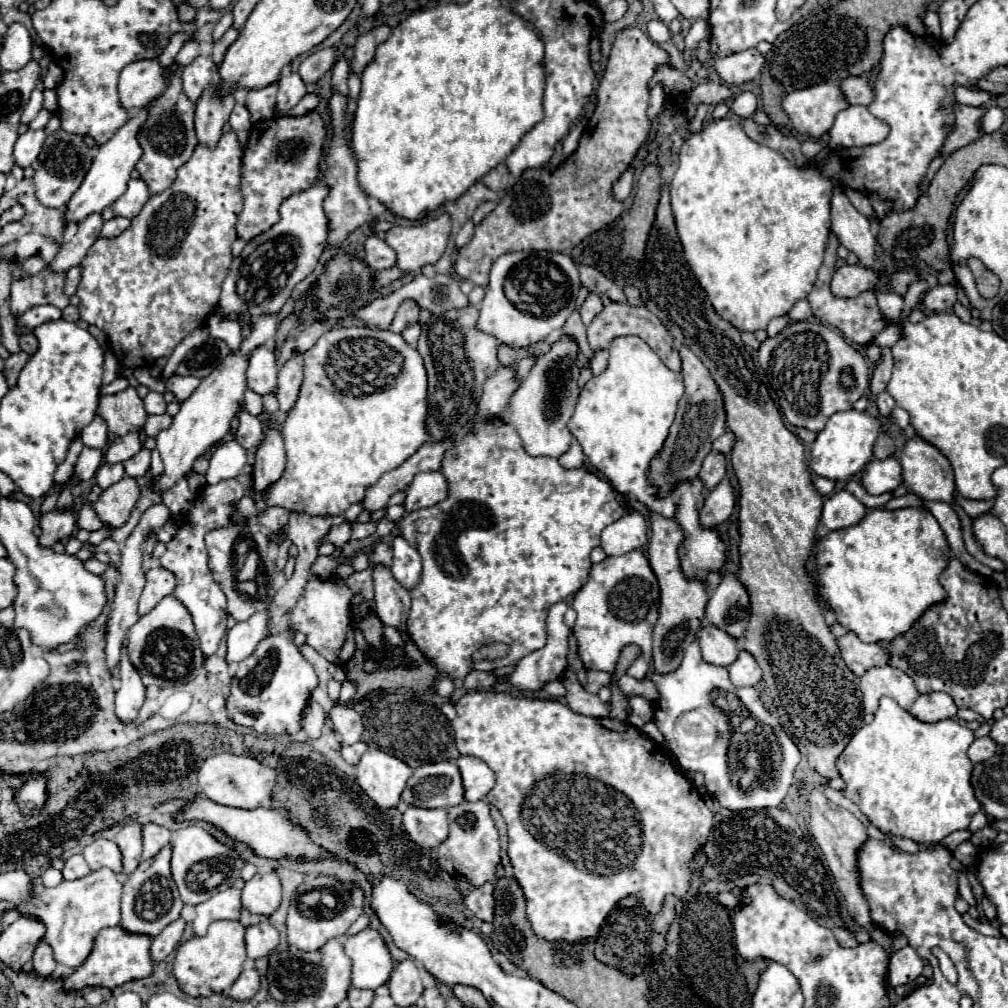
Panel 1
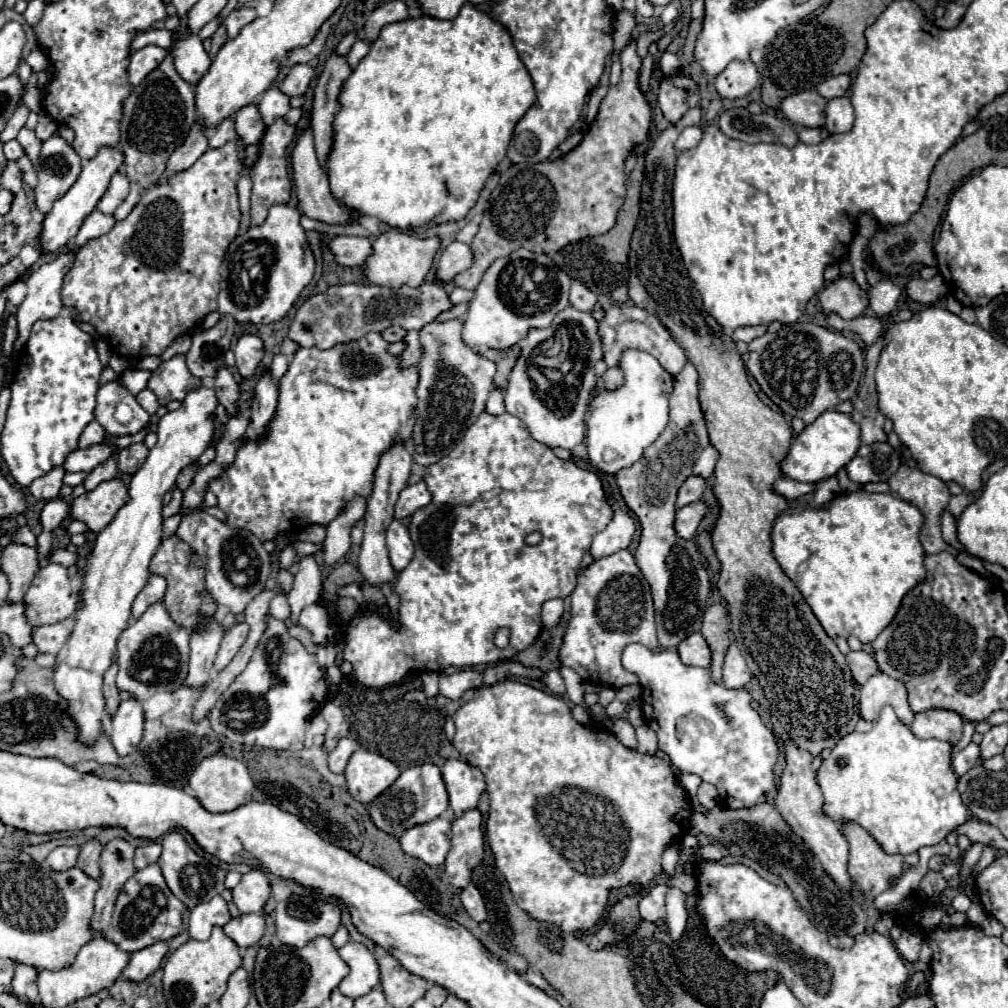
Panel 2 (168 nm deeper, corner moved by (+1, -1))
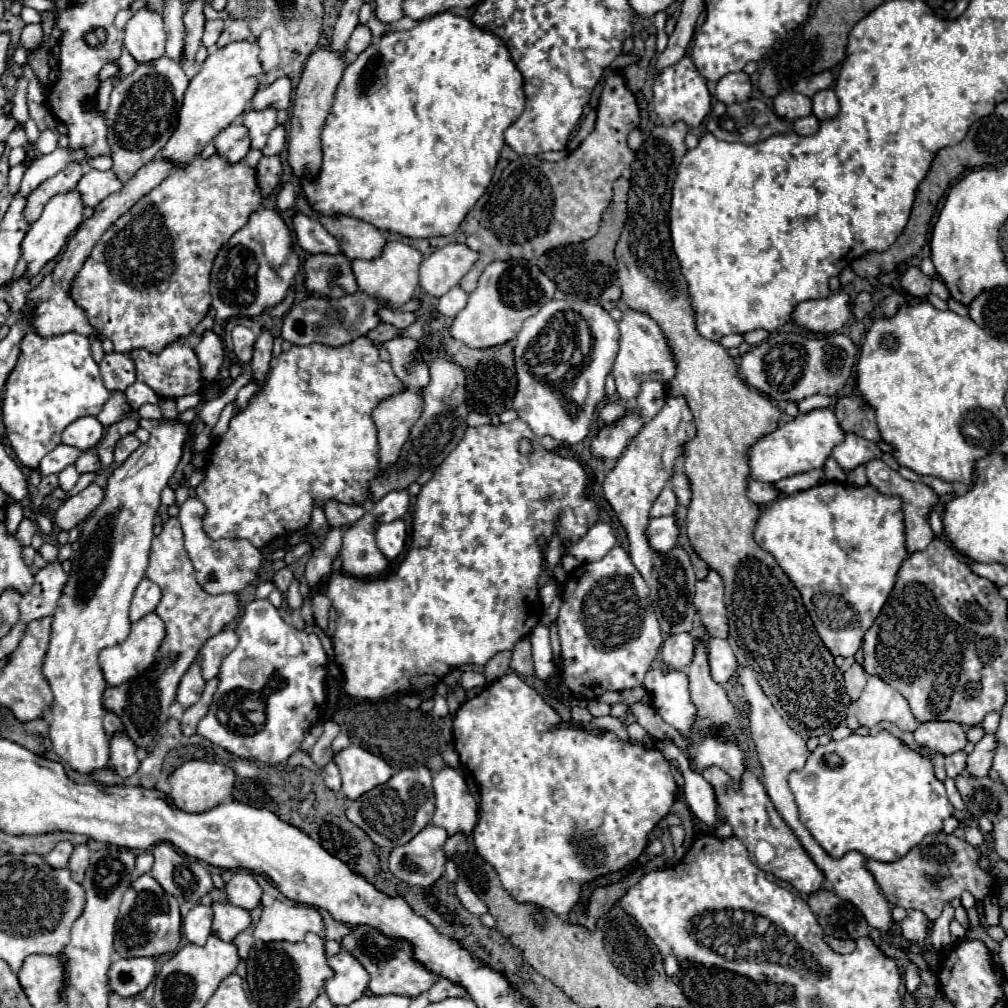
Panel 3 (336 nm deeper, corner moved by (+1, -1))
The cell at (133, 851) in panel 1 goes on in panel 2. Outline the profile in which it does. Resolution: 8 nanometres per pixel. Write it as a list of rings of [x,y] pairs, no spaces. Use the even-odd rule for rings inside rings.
[[[117,837],[105,845],[105,851],[101,855],[103,875],[99,879],[101,887],[95,895],[95,917],[93,917],[93,927],[97,927],[101,933],[109,925],[119,889],[137,871],[133,865],[133,853],[135,847],[123,837]]]

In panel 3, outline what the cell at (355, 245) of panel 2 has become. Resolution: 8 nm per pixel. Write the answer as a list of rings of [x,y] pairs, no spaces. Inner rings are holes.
[[[295,213],[293,231],[295,231],[297,243],[307,253],[339,253],[337,239],[325,231],[325,227],[319,223],[317,217]]]

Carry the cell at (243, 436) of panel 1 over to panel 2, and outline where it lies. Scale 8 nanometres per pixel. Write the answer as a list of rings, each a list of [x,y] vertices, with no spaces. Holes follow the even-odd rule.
[[[221,369],[213,381],[219,403],[227,409],[229,415],[235,415],[239,411],[239,385],[235,383],[229,369]]]

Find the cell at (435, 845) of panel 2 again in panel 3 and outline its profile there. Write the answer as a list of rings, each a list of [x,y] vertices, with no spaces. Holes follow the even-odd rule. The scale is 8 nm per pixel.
[[[427,825],[409,843],[389,853],[389,871],[407,885],[431,887],[445,873],[445,841],[447,835],[441,827]]]

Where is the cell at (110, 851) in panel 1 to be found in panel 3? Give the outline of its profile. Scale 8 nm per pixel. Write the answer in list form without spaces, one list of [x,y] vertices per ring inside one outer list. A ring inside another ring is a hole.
[[[75,845],[67,867],[69,867],[69,871],[71,871],[71,877],[73,877],[77,883],[81,883],[81,879],[85,877],[87,865],[89,865],[89,847],[87,847],[87,845]]]

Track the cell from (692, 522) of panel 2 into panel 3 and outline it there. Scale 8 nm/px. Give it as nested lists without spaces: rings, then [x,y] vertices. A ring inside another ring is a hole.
[[[659,517],[659,519],[651,519],[647,525],[647,541],[649,547],[657,553],[657,555],[665,555],[667,551],[671,551],[677,543],[677,535],[679,529],[675,525],[675,517]]]

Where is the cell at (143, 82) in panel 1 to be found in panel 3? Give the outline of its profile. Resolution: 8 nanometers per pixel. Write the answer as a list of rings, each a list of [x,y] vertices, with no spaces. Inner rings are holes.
[[[145,5],[125,25],[125,47],[139,61],[153,61],[165,53],[165,31],[161,15]]]

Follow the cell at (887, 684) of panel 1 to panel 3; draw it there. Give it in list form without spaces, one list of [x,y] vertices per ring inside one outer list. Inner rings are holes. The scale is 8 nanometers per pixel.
[[[869,677],[859,701],[855,703],[855,715],[863,727],[873,727],[879,721],[891,721],[901,731],[909,733],[919,727],[919,723],[913,719],[907,699],[877,677]]]

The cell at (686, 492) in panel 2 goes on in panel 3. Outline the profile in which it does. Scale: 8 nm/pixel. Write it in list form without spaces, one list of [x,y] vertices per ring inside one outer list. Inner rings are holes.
[[[667,487],[667,489],[663,489],[663,491],[659,493],[659,497],[653,501],[653,507],[651,507],[649,515],[651,515],[651,517],[673,515],[675,507],[677,507],[677,499],[675,499],[675,493],[673,493],[673,489],[671,489],[671,487]]]

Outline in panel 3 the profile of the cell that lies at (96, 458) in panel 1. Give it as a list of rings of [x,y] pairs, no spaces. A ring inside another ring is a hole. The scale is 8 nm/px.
[[[67,465],[67,467],[59,473],[59,485],[61,485],[63,491],[69,491],[77,481],[79,481],[79,473],[77,473],[75,465]]]

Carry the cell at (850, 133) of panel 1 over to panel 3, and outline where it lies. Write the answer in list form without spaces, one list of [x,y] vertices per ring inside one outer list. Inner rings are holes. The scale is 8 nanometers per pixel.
[[[823,89],[823,91],[817,91],[813,97],[813,115],[817,119],[831,119],[833,115],[837,115],[837,97],[835,97],[835,91],[833,89]]]

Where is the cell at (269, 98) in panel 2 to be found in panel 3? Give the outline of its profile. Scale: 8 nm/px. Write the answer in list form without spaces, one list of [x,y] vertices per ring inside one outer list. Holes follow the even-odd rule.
[[[271,107],[263,111],[247,111],[243,115],[243,125],[249,131],[251,149],[263,149],[269,133],[277,127],[277,111],[273,111]]]

